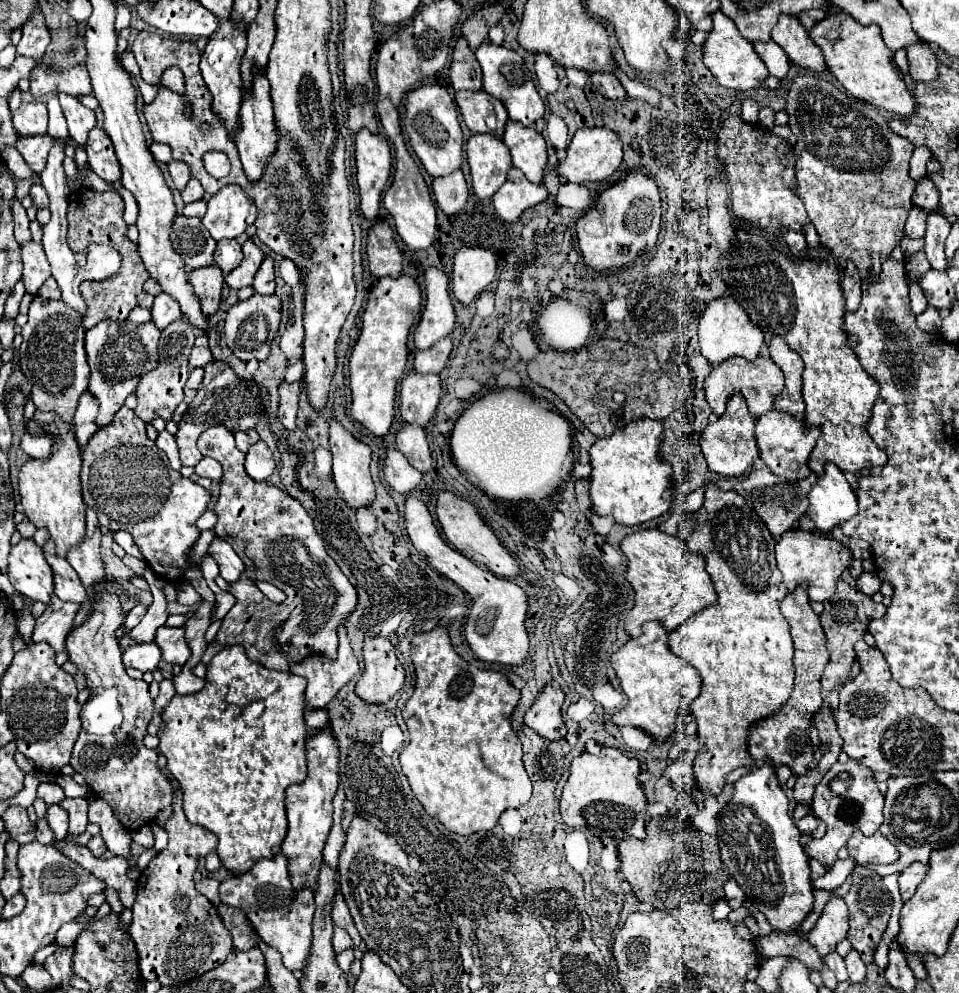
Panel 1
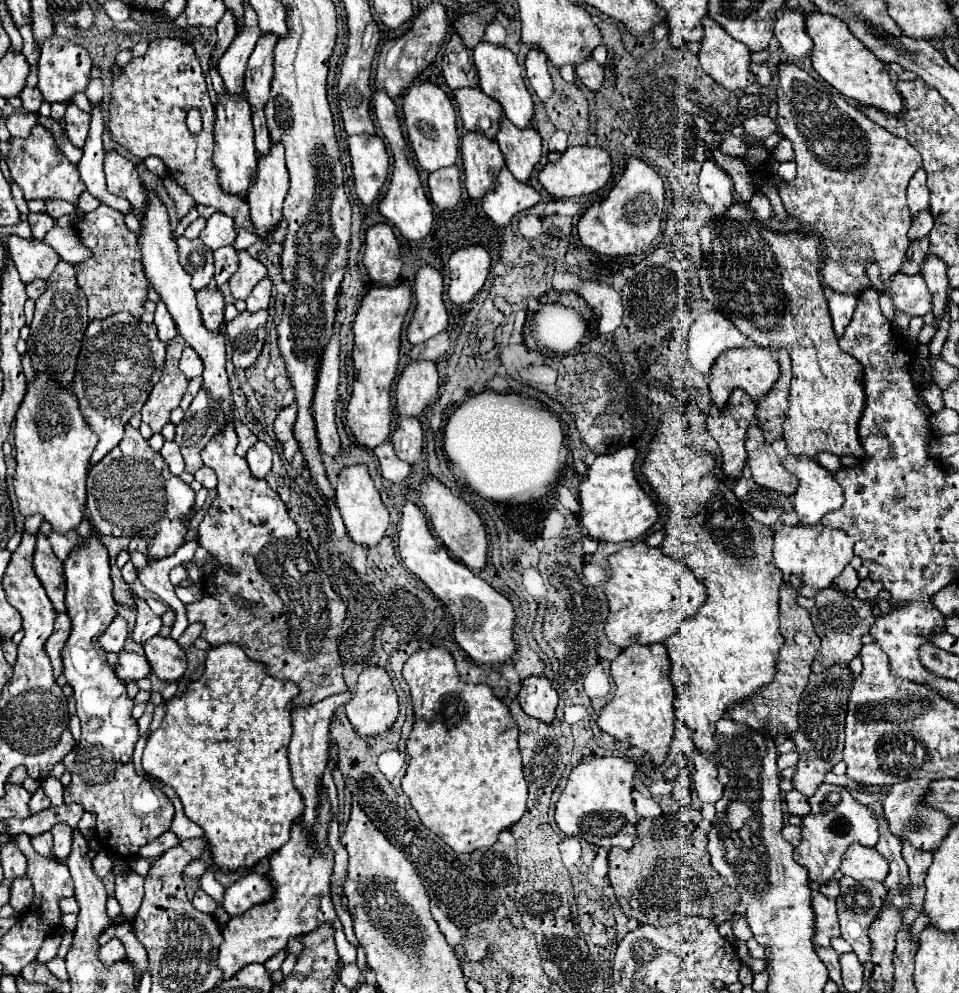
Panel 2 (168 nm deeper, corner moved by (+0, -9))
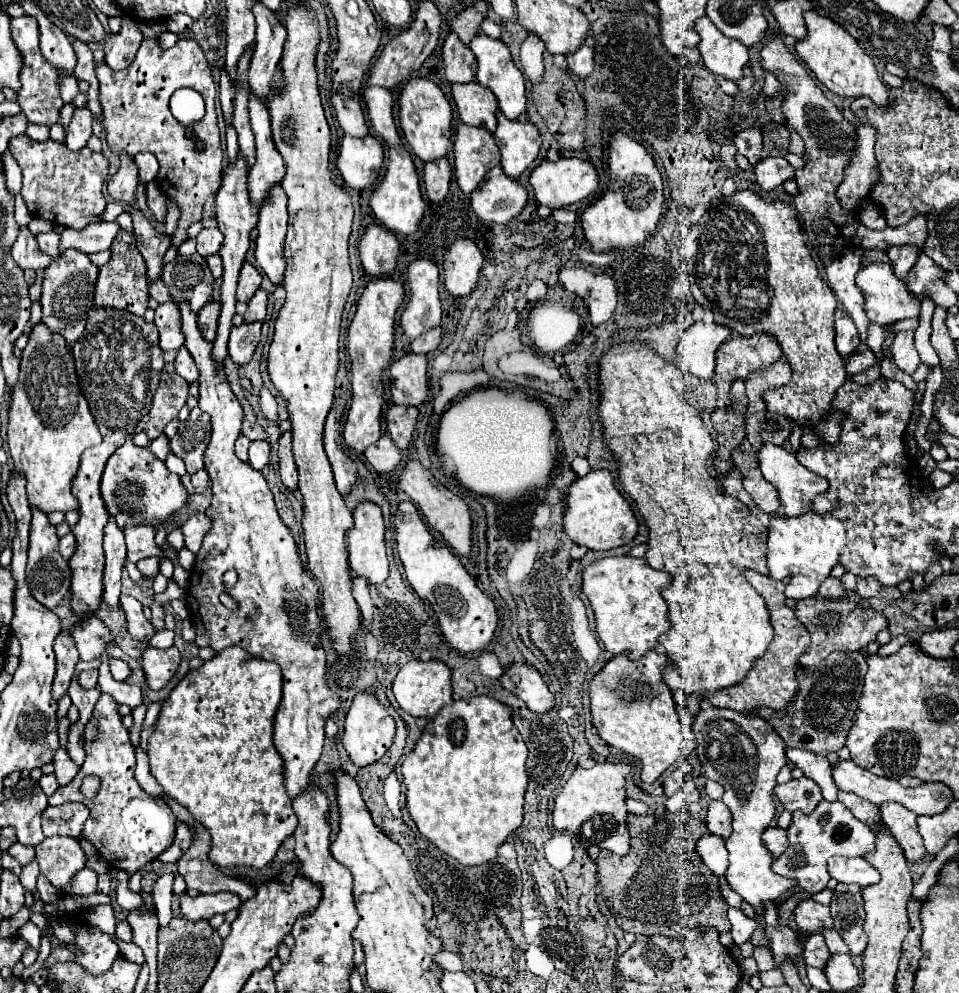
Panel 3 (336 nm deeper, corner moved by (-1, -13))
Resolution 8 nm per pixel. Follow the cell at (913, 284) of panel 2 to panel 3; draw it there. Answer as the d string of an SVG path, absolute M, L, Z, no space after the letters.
M871 262L871 264L863 266L863 268L859 268L859 272L855 276L855 284L865 296L865 314L869 318L869 322L887 326L887 324L895 324L895 322L905 320L905 318L917 318L919 316L921 302L915 296L909 294L907 286L901 280L897 280L893 276L889 264Z

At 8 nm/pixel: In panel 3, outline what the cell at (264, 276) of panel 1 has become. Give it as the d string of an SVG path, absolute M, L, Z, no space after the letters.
M259 290L249 300L243 318L245 318L245 322L263 322L265 320L265 312L267 312L267 294L265 294L265 290Z

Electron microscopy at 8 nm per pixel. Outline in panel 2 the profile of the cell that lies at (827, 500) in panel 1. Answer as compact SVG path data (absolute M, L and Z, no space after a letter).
M788 456L782 464L800 480L794 494L794 510L802 524L818 526L826 514L838 512L844 506L840 484L818 460Z

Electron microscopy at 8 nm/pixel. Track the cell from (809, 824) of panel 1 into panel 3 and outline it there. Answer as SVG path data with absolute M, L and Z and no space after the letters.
M769 826L763 832L763 842L765 842L765 848L769 852L773 852L773 856L781 856L785 852L785 848L789 846L787 832L783 828L779 828L779 826Z

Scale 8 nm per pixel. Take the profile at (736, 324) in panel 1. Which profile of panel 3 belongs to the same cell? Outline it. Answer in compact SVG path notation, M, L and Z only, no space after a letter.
M695 322L689 326L677 346L677 364L681 370L697 376L699 380L711 380L715 370L717 348L731 338L731 330L721 324Z

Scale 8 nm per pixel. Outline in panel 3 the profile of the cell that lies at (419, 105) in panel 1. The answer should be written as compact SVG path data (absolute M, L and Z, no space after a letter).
M411 78L399 96L399 126L411 150L423 160L437 160L447 154L451 136L451 104L441 88L427 78Z

